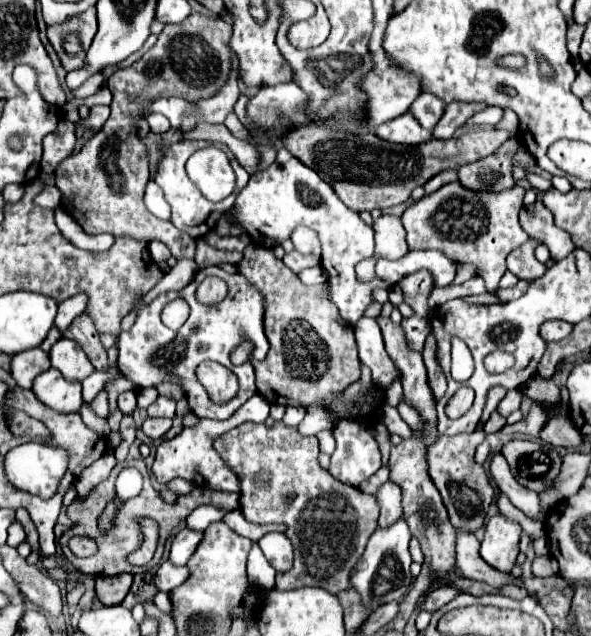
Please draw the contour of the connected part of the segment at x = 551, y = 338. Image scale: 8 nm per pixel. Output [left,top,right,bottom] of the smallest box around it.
[541,320,573,342]

